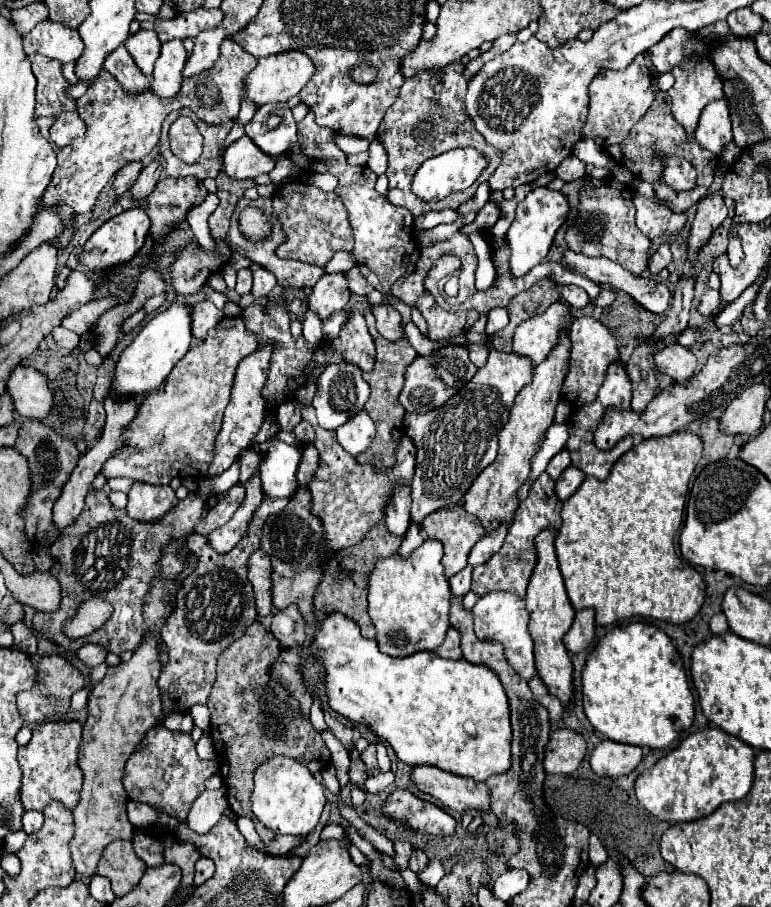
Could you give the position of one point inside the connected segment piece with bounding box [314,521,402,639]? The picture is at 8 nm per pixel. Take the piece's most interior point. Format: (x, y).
(344, 589)

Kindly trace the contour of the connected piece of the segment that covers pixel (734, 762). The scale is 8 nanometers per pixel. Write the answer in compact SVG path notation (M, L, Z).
M704 729L698 733L692 733L688 739L684 739L674 751L670 751L666 757L662 757L652 769L644 771L636 779L636 797L640 805L652 813L660 821L678 823L678 821L696 821L710 813L714 813L722 803L744 799L754 783L754 749L748 749L748 743L720 731L720 729Z

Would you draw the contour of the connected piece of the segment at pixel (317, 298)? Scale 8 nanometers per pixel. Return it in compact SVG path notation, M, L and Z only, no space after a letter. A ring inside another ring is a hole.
M342 273L324 275L314 287L308 297L308 309L316 313L322 321L326 321L332 313L342 311L348 303L350 289L348 279Z

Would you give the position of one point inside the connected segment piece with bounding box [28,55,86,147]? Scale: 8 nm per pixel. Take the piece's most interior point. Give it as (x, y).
(52, 100)

